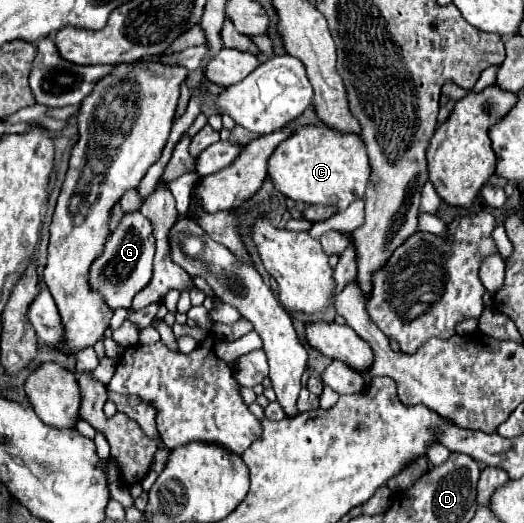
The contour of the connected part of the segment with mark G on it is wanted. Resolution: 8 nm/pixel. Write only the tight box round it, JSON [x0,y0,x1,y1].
[91,211,155,311]

